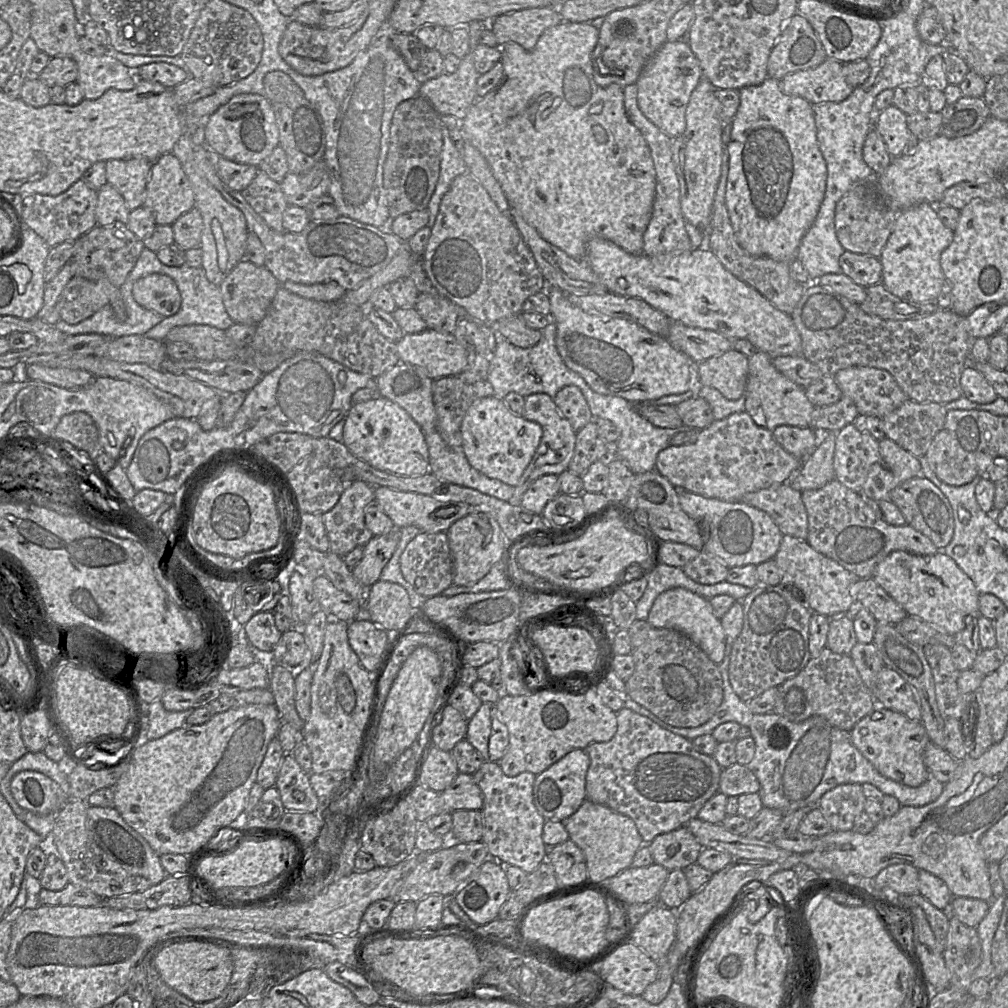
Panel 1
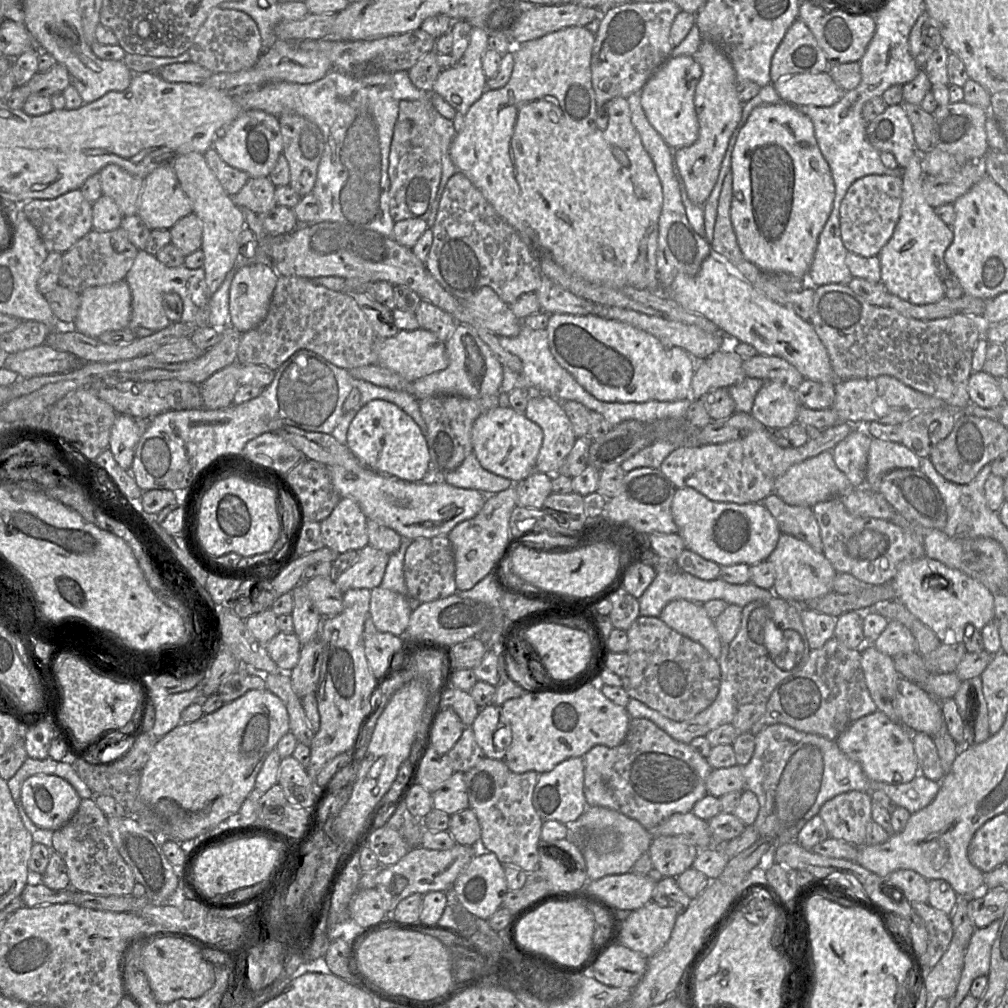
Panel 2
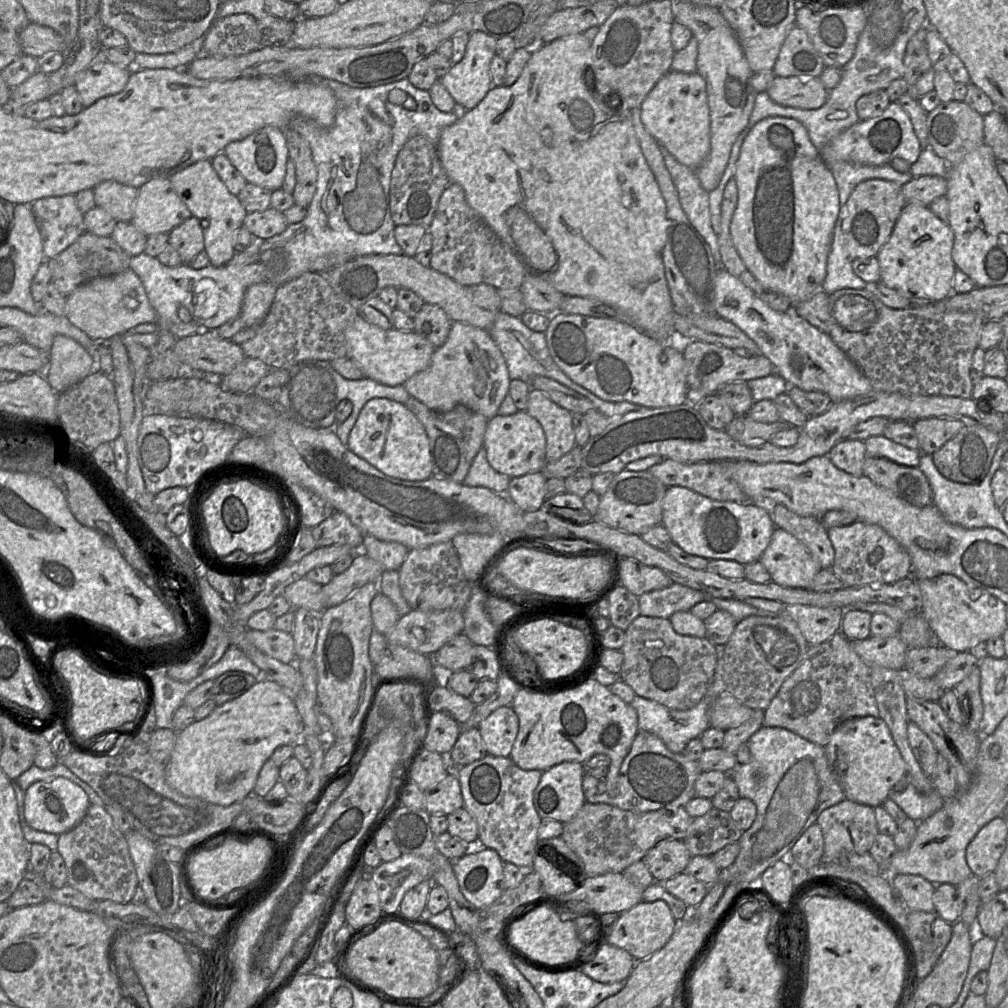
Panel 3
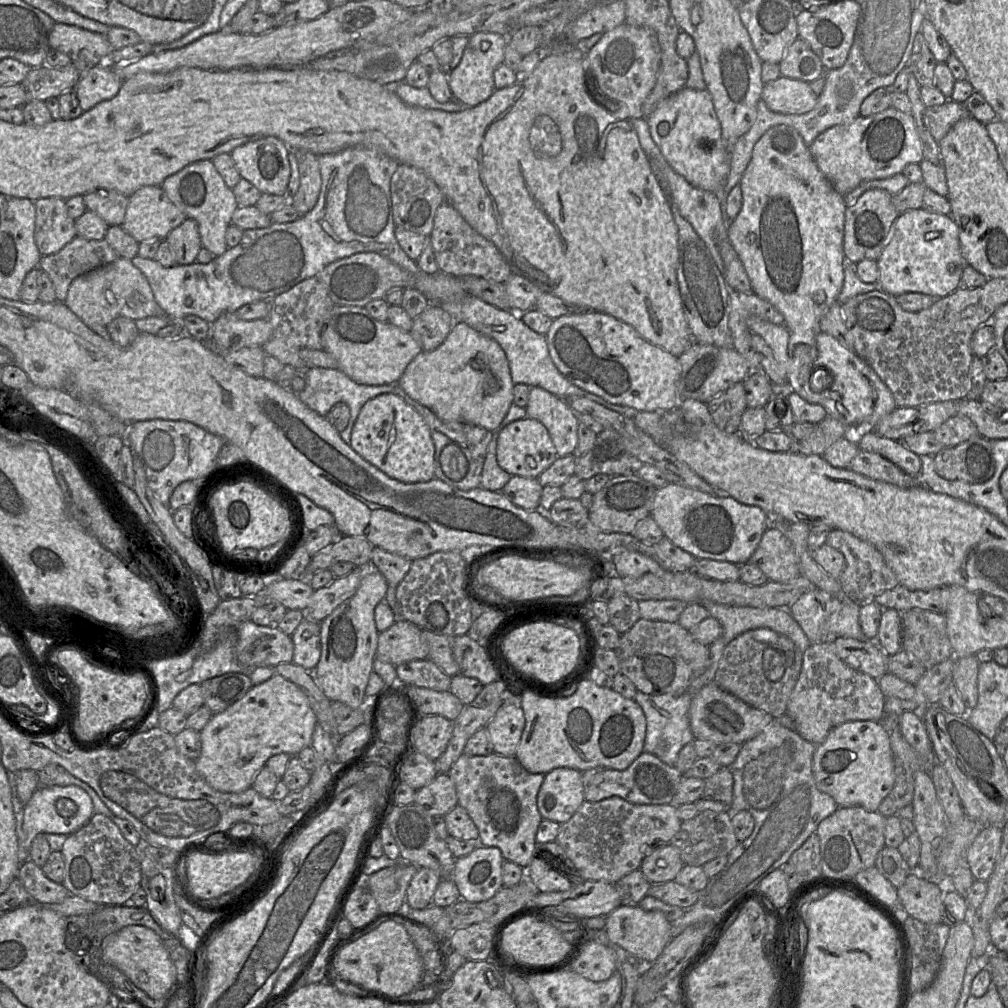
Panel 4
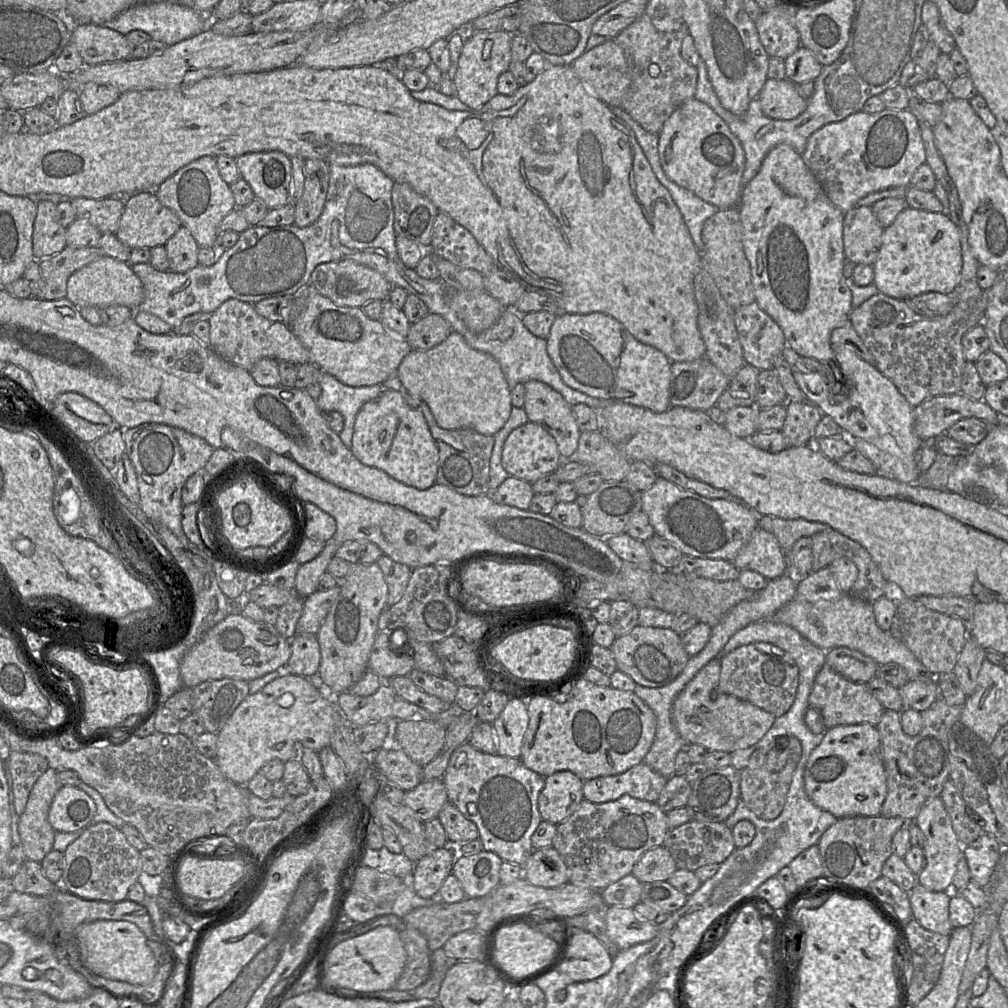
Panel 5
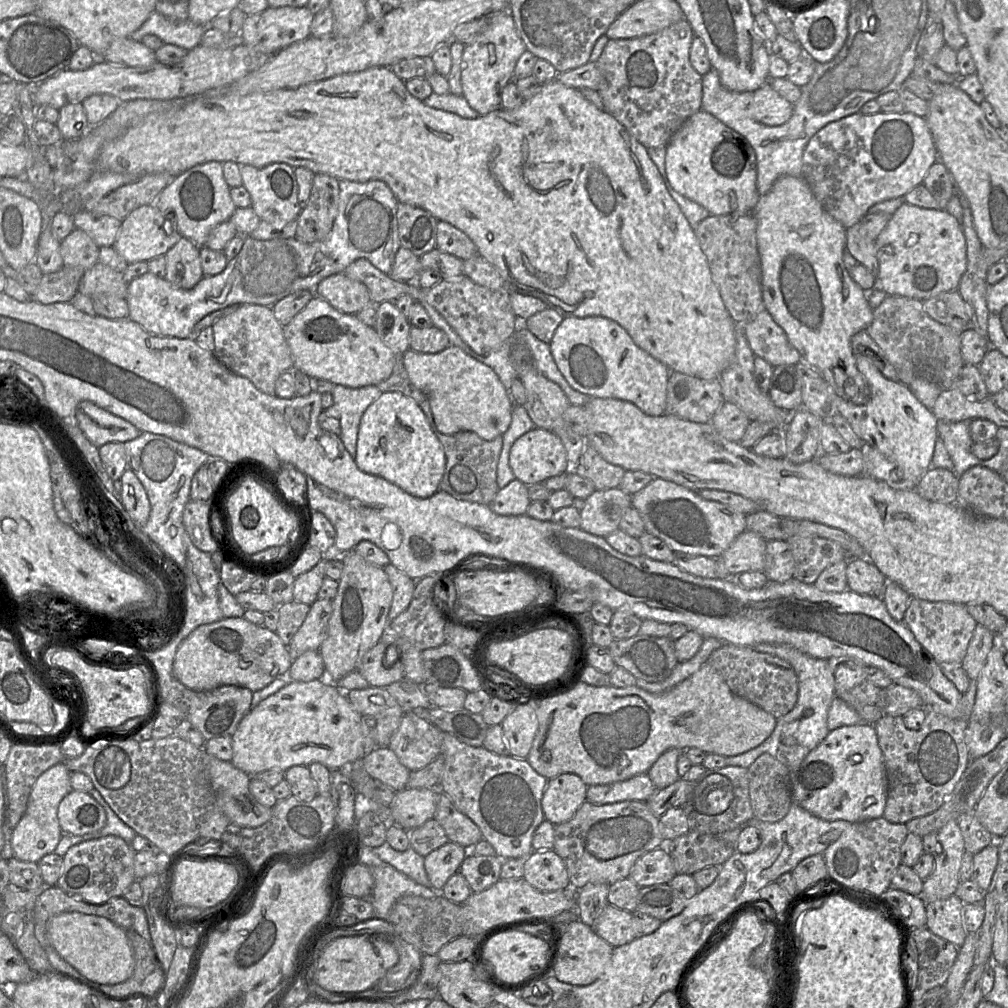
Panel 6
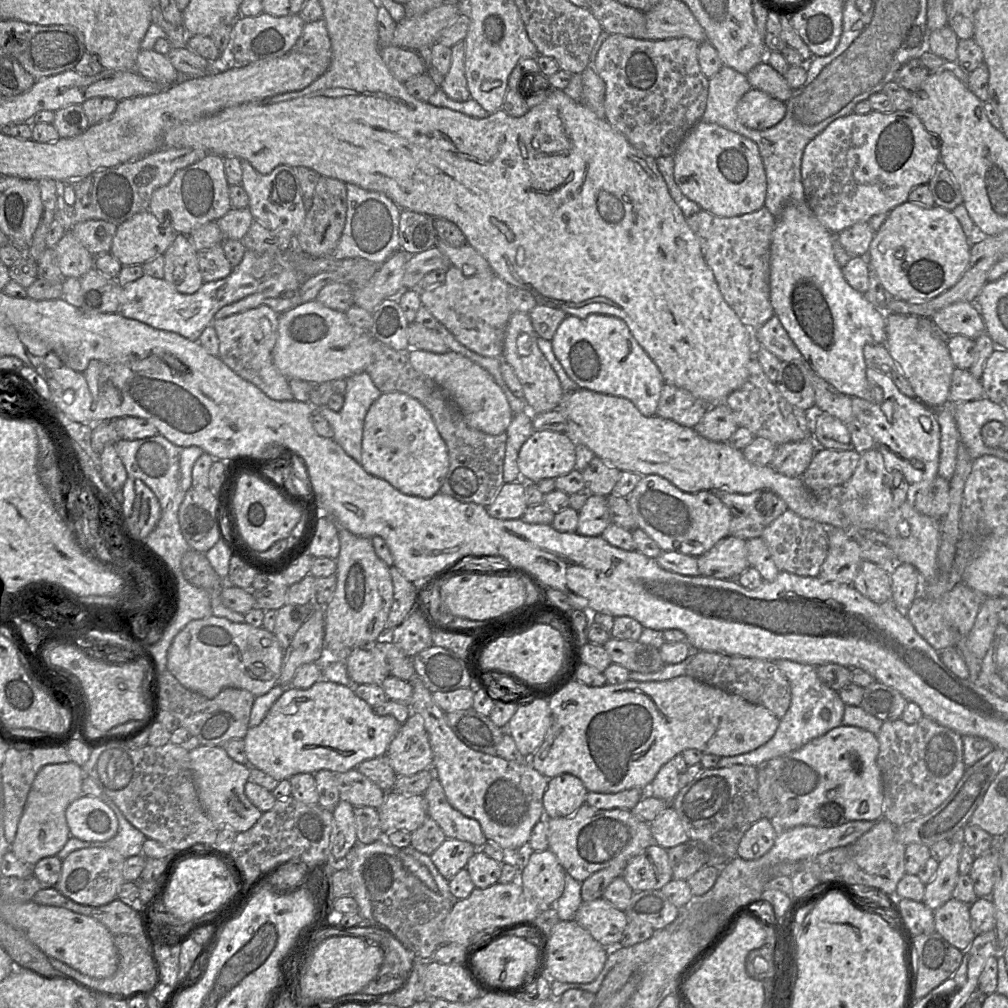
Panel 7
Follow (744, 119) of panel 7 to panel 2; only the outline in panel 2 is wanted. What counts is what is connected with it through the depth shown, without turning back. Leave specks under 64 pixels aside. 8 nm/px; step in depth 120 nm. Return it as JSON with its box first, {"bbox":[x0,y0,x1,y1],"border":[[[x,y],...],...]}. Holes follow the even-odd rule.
{"bbox":[773,71,845,107],"border":[[[828,71],[789,75],[773,83],[773,86],[780,98],[793,106],[829,107],[845,93]]]}

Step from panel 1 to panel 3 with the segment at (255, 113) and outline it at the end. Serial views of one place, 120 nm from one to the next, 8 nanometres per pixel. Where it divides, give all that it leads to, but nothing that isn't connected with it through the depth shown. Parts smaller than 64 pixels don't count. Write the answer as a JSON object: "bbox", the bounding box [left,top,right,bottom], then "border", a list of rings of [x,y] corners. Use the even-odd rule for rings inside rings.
{"bbox":[222,126,289,191],"border":[[[273,126],[263,127],[242,140],[229,143],[222,153],[247,183],[270,191],[281,188],[289,159],[284,130]]]}

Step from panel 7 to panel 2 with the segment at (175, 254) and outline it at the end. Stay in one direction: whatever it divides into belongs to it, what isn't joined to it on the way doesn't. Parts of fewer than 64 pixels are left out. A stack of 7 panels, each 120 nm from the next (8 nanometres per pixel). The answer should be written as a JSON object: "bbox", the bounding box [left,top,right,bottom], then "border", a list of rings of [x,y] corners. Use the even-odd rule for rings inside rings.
{"bbox":[169,213,202,256],"border":[[[194,213],[178,220],[169,231],[171,243],[176,246],[184,256],[201,248],[202,226],[201,221]]]}

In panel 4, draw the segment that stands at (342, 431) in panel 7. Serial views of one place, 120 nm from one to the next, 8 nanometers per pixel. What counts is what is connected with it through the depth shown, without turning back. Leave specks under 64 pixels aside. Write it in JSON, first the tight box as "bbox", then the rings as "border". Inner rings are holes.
{"bbox":[296,367,394,417],"border":[[[312,367],[304,370],[303,374],[306,386],[296,394],[310,409],[324,417],[339,402],[348,405],[350,417],[353,417],[353,410],[359,413],[368,400],[392,393],[394,388],[394,384],[359,384],[339,369]]]}

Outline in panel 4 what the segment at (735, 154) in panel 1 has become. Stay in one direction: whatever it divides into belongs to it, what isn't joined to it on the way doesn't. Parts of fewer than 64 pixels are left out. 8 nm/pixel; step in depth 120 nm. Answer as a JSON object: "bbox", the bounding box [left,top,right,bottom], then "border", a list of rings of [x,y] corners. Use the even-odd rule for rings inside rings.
{"bbox":[727,124,846,361],"border":[[[780,124],[768,129],[762,137],[756,142],[751,160],[744,171],[739,182],[742,192],[742,205],[739,213],[734,220],[728,221],[727,232],[729,240],[738,254],[743,266],[746,270],[748,278],[751,283],[752,292],[760,298],[768,301],[774,306],[784,317],[784,325],[789,331],[788,354],[791,356],[792,350],[798,344],[805,344],[810,347],[812,360],[815,361],[817,357],[816,336],[820,333],[819,322],[822,316],[827,312],[832,304],[837,302],[837,298],[841,292],[844,282],[844,267],[846,258],[843,252],[844,239],[844,223],[846,204],[844,196],[842,196],[833,187],[830,181],[818,168],[809,146],[807,146],[802,136],[791,126]]]}

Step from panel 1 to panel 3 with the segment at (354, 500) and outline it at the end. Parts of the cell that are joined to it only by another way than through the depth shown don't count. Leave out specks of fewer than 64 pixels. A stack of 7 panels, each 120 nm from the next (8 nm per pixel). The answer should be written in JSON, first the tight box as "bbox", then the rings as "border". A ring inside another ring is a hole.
{"bbox":[311,512,363,548],"border":[[[342,512],[334,513],[311,529],[316,547],[344,544],[362,548],[363,533]]]}

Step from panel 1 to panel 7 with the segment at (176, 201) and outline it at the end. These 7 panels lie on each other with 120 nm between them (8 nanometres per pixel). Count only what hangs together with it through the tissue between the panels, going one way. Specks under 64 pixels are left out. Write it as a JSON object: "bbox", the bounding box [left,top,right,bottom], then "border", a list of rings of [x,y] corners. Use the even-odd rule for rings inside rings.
{"bbox":[110,210,176,266],"border":[[[145,210],[118,225],[110,253],[123,266],[143,265],[163,255],[176,234],[168,219],[160,222],[149,210]]]}

